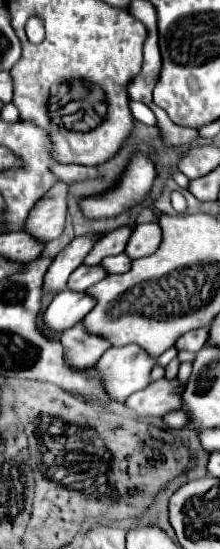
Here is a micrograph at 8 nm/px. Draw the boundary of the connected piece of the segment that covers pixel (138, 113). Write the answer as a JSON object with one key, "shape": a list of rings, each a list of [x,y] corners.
{"shape":[[[129,102],[129,106],[131,106],[133,116],[135,116],[139,122],[143,122],[143,124],[147,124],[147,126],[155,126],[155,124],[157,124],[155,114],[151,112],[149,106],[145,106],[145,104],[141,104],[141,102]]]}

